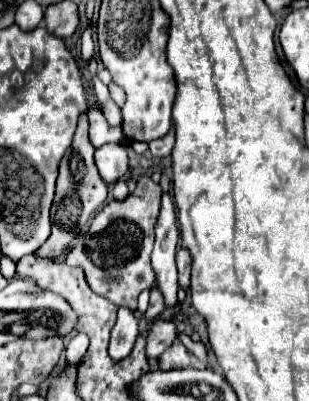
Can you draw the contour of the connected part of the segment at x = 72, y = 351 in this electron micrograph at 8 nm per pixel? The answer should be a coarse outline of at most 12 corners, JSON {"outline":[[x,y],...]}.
{"outline":[[76,334],[64,354],[68,366],[78,364],[88,348],[88,336]]}

